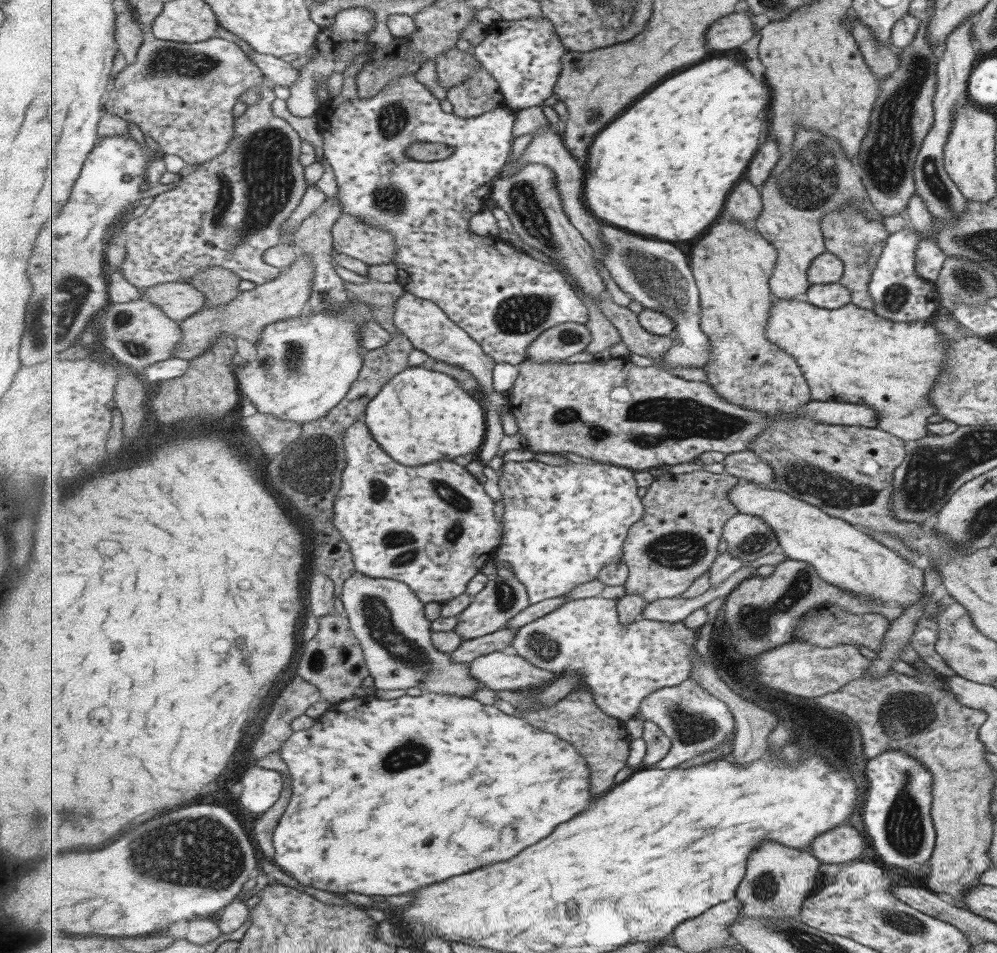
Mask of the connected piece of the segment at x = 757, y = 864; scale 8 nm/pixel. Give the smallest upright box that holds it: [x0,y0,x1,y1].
[736,844,821,918]

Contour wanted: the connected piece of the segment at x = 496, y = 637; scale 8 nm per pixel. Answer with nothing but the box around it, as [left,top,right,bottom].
[451,628,520,663]

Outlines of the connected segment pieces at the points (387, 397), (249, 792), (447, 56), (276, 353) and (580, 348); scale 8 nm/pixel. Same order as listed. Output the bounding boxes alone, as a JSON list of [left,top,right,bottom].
[[365,366,488,466],[239,767,285,814],[435,46,483,92],[237,297,373,424],[527,323,592,362]]

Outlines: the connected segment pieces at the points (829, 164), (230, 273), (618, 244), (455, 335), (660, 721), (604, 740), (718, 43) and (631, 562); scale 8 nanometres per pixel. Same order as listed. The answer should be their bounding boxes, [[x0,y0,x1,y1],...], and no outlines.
[[755,130,882,299],[193,267,241,308],[601,224,711,370],[395,290,497,399],[636,679,735,769],[517,684,630,796],[707,10,759,51],[623,469,749,603]]

